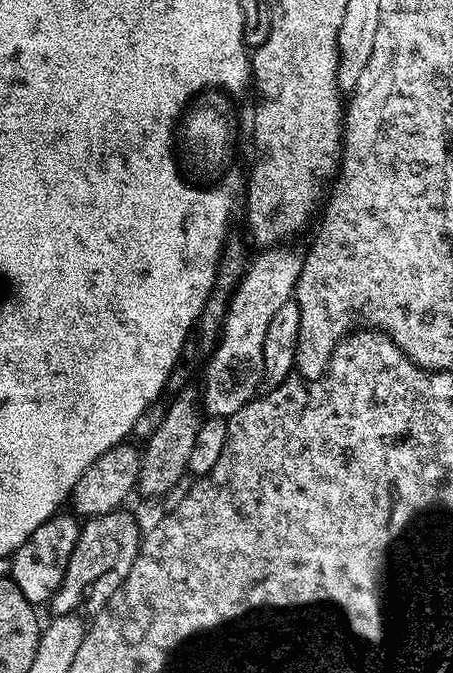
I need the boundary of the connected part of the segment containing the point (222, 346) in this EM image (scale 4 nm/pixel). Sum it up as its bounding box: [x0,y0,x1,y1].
[202,246,304,416]

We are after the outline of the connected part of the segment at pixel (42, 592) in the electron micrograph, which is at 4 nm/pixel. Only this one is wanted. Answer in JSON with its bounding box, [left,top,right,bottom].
[10,514,81,606]

